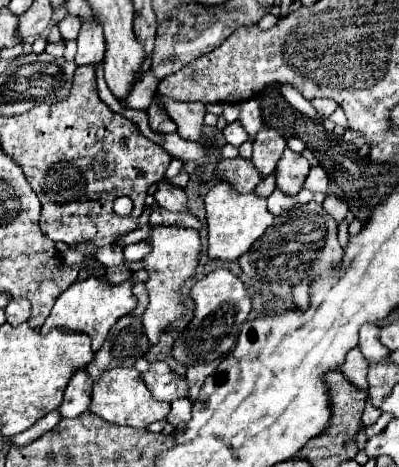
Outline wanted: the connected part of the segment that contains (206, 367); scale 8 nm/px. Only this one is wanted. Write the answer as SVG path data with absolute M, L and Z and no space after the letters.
M220 359L218 361L212 361L212 363L200 363L200 365L192 365L190 369L188 369L188 373L186 373L186 381L188 381L188 399L192 401L192 399L196 399L198 397L198 391L200 391L200 387L202 387L202 383L204 383L204 379L218 367L218 363L220 363Z

